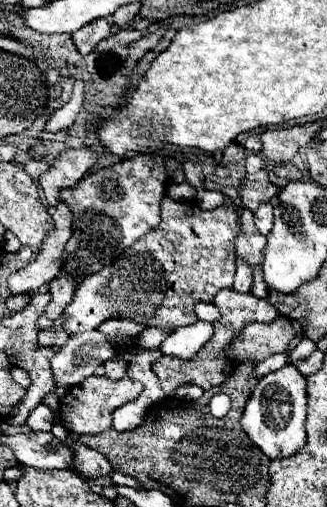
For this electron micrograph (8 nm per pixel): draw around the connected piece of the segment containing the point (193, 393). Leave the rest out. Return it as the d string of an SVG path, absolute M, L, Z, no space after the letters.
M181 385L175 389L175 397L181 399L199 399L203 395L203 389L197 385Z

